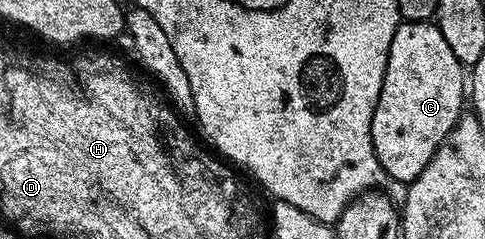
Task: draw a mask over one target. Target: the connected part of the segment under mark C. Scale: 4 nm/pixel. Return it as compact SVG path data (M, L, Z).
M402 21L391 39L383 87L371 119L373 150L386 178L414 181L431 163L431 155L447 139L467 105L467 69L443 39L436 24Z

